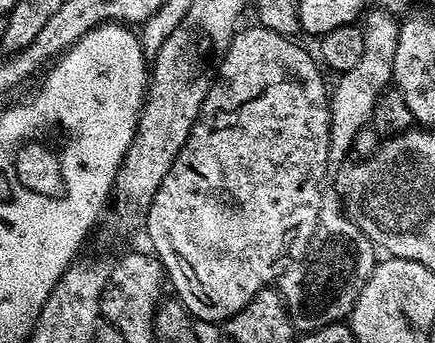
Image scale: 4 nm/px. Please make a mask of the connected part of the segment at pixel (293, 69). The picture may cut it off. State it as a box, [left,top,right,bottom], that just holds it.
[144,25,331,324]

